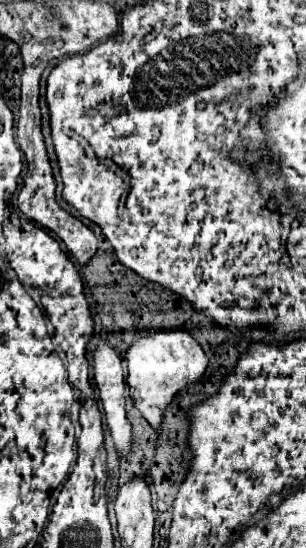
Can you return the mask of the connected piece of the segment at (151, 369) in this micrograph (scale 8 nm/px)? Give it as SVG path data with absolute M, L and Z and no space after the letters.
M168 330L140 336L128 350L126 360L130 396L134 400L134 406L140 410L140 414L148 420L148 424L154 430L162 428L166 410L176 400L176 396L190 384L200 382L208 368L208 358L204 350L186 330Z

